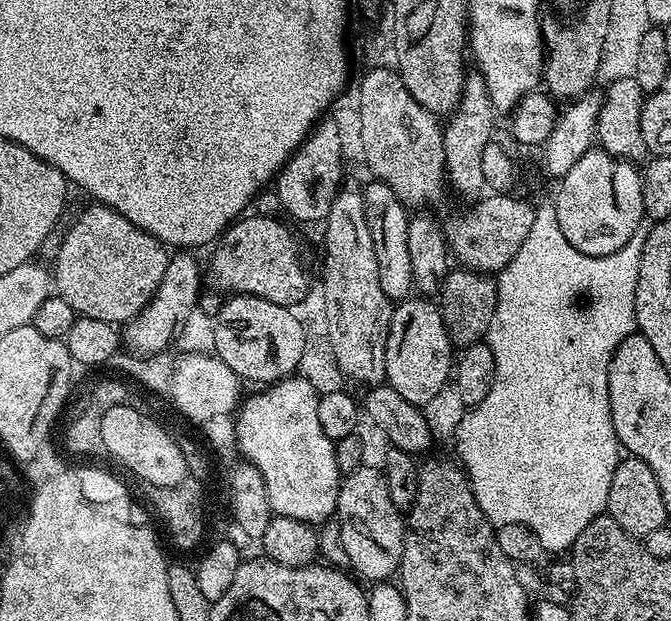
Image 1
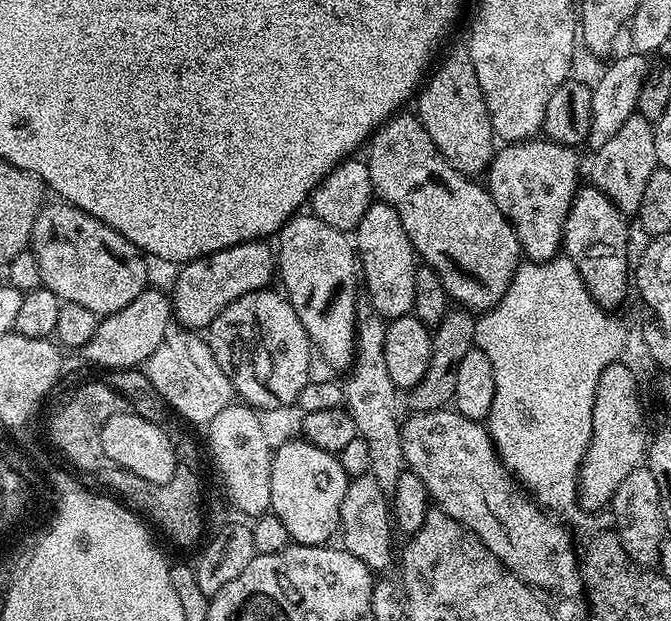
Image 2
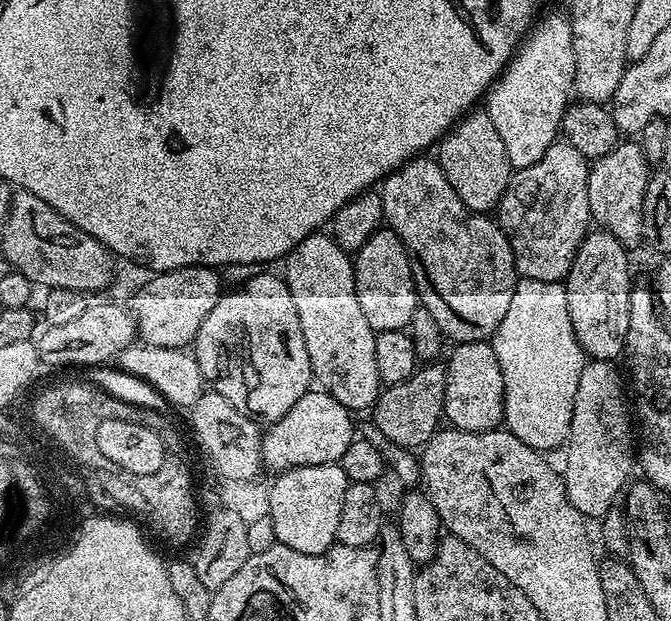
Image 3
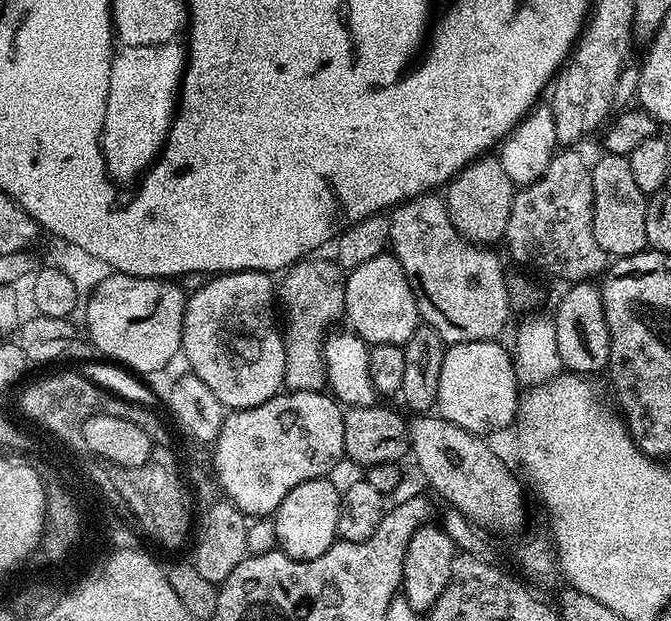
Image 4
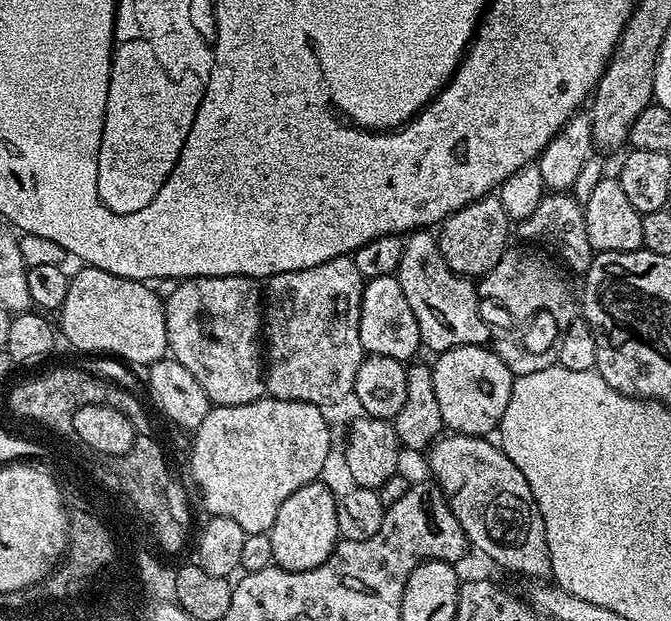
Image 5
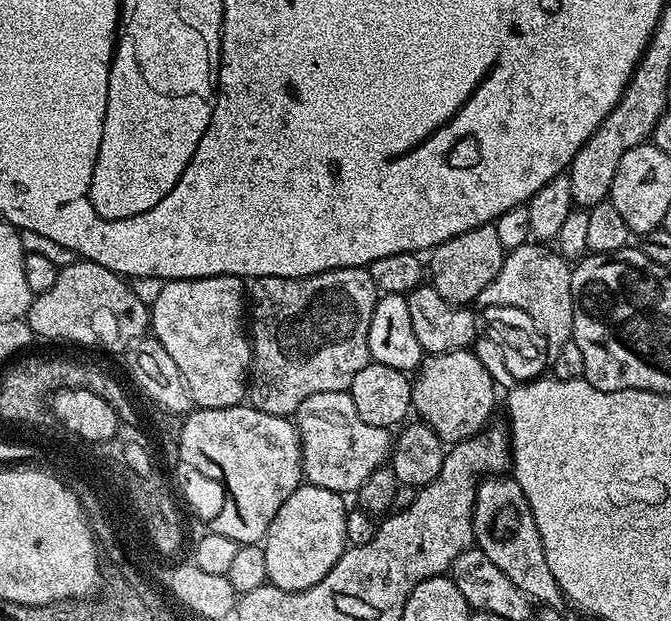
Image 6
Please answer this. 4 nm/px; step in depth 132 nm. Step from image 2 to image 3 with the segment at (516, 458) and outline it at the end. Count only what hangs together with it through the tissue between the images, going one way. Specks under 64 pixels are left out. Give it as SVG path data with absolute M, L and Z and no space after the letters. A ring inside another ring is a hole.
M521 279L506 310L506 318L502 318L502 326L498 326L490 343L494 354L498 354L498 366L502 366L503 427L541 454L548 454L551 448L559 444L561 447L569 437L578 380L586 363L582 346L574 334L574 326L570 326L570 310L566 306L563 283Z

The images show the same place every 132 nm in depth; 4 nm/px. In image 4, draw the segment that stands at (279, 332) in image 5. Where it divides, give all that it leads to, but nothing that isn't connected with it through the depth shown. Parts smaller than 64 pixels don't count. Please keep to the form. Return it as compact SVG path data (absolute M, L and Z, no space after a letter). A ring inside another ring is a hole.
M316 259L298 261L283 273L284 281L278 284L278 304L282 309L282 335L286 346L284 382L293 392L319 392L325 387L325 337L333 327L331 324L344 316L345 269L335 259Z

